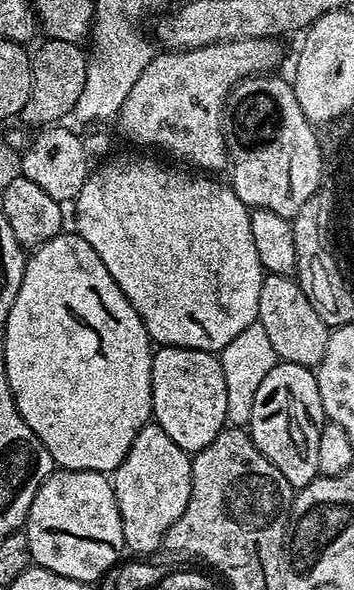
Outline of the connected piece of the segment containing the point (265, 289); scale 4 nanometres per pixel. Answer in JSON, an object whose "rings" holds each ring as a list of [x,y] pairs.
{"rings":[[[266,274],[260,288],[258,322],[268,332],[275,359],[316,368],[324,360],[331,327],[316,316],[316,308],[308,300],[305,290],[289,274]]]}

